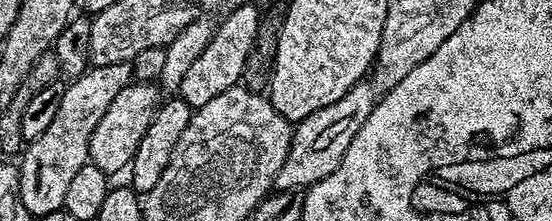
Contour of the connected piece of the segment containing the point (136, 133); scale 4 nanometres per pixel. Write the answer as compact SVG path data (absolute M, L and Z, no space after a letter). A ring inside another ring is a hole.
M131 81L119 89L115 101L107 105L107 113L103 113L99 125L95 125L91 133L89 162L103 169L103 173L110 177L116 176L116 171L124 172L132 164L135 149L139 149L139 141L143 141L143 133L147 133L147 125L151 125L158 106L158 88L152 82Z

